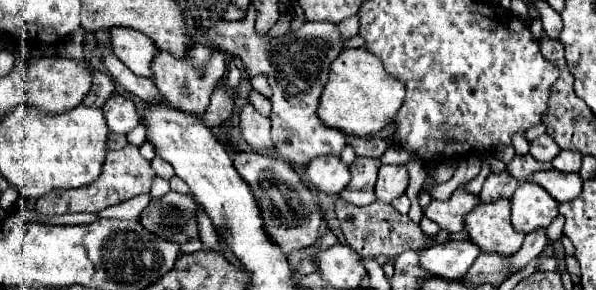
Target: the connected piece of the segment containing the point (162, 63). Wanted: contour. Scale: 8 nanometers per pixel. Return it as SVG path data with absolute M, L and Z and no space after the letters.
M191 45L187 47L183 57L173 57L167 51L159 51L151 61L151 81L159 89L159 93L167 99L167 103L185 113L203 113L209 105L209 97L219 85L219 79L225 75L225 55L213 51L207 45Z

